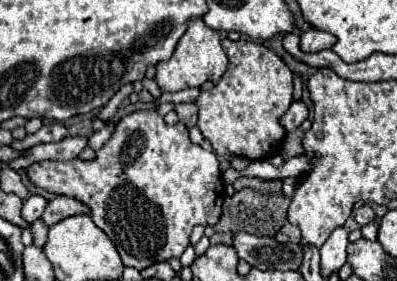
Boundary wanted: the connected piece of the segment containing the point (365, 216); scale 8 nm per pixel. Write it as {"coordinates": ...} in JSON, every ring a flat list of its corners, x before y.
{"coordinates":[[362,204,362,206,356,210,354,218,356,218,356,222,358,222,360,226,364,226,364,224,370,224,370,222,376,218,376,214,374,214,374,210,372,210,368,204]]}

